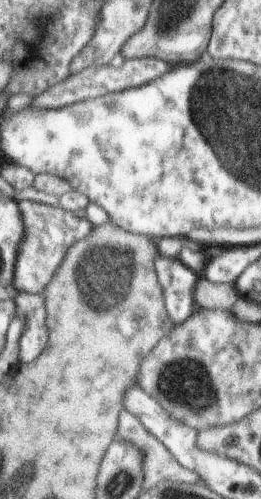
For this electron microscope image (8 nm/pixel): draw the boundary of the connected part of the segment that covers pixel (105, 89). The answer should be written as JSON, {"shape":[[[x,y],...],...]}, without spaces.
{"shape":[[[121,53],[115,58],[113,64],[86,68],[86,70],[82,72],[73,74],[68,80],[62,82],[62,84],[57,84],[45,93],[37,95],[32,105],[36,110],[56,110],[56,108],[64,108],[64,106],[70,106],[70,104],[76,104],[88,99],[144,86],[144,84],[148,84],[148,82],[154,82],[154,80],[158,80],[158,78],[166,76],[168,72],[172,72],[172,68],[175,68],[175,66],[172,66],[170,62],[160,60],[160,58],[150,57],[145,54],[137,59],[127,59]]]}

